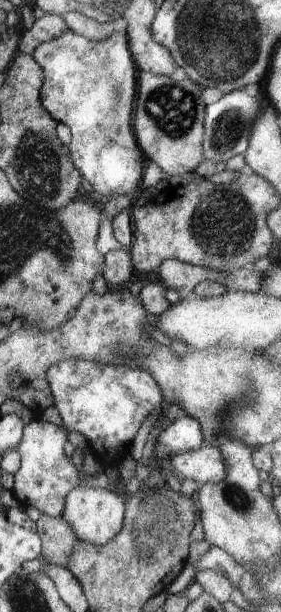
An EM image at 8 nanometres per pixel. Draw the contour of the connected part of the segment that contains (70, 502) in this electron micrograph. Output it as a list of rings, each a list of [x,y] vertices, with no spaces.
[[[75,487],[65,495],[65,507],[63,507],[61,519],[65,519],[73,527],[77,541],[101,547],[101,545],[109,543],[115,535],[119,535],[119,531],[123,531],[121,529],[121,519],[125,519],[123,517],[123,499],[117,497],[115,493],[109,493],[107,489]]]

